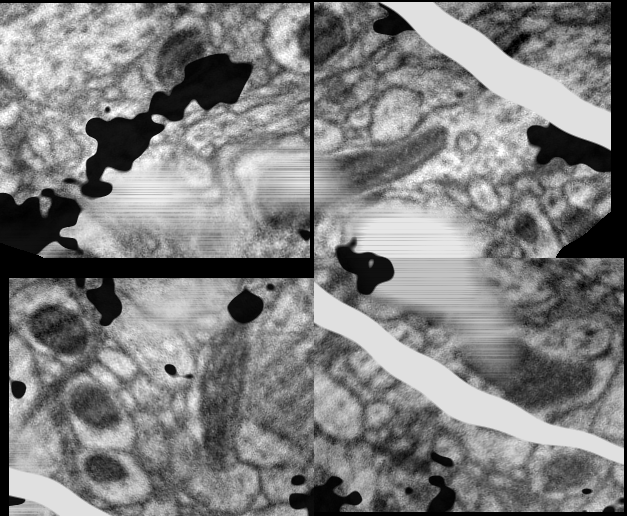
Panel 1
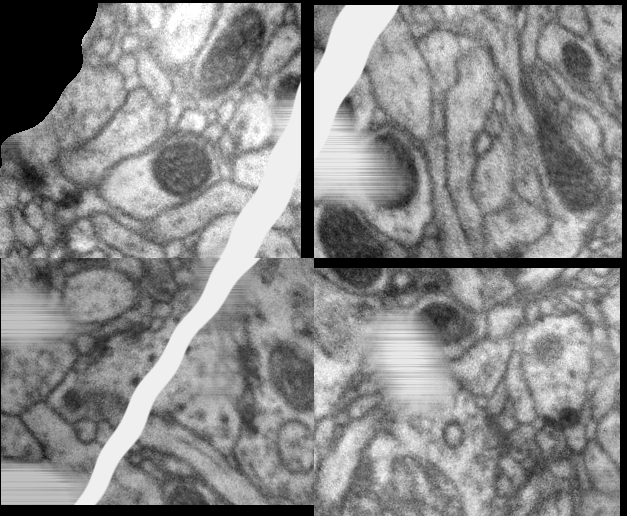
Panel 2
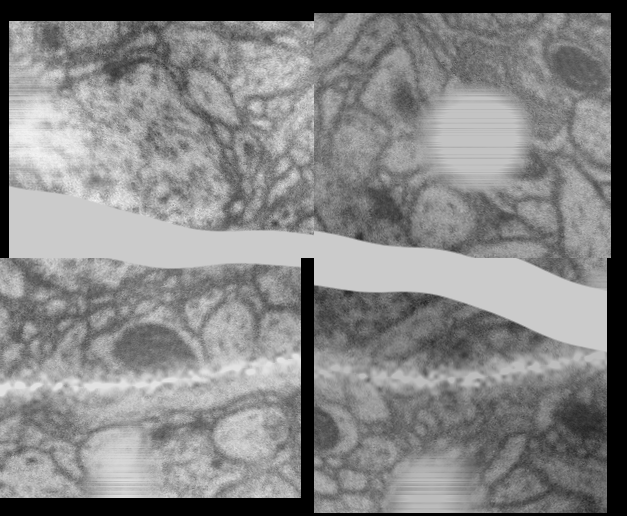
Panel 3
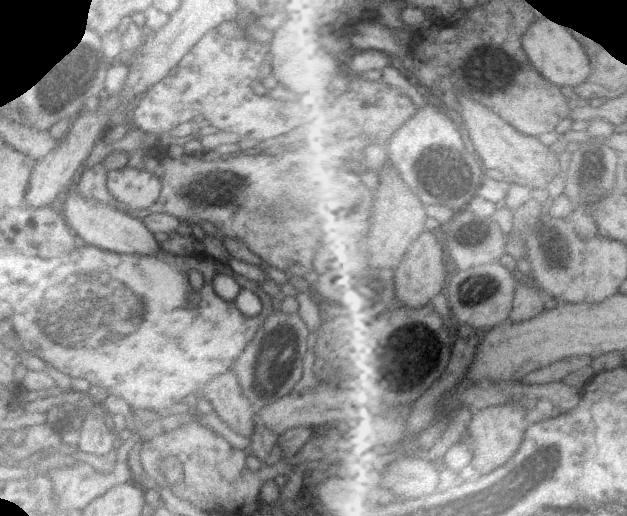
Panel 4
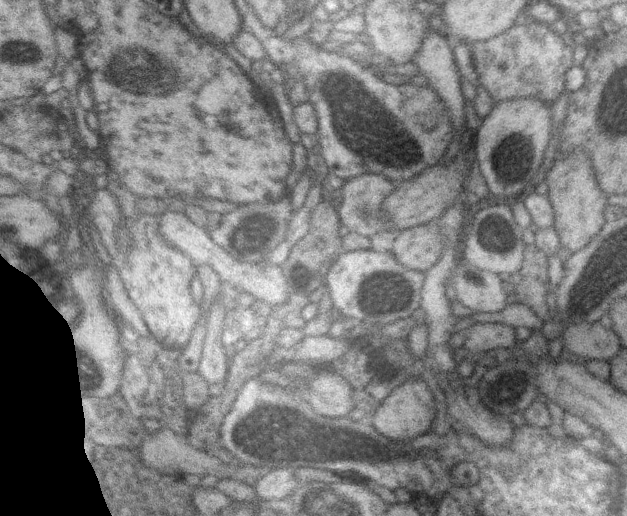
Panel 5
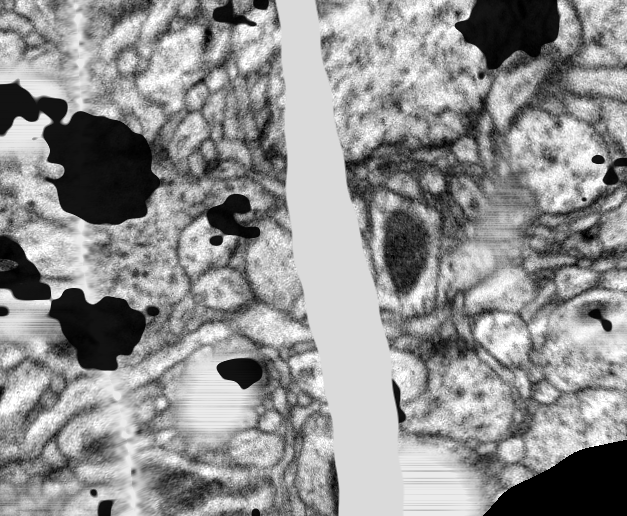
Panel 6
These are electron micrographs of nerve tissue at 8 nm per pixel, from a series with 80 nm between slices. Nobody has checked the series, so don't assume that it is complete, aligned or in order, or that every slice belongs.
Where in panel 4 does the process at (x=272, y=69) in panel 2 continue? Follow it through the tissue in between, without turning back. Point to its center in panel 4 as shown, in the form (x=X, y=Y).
(x=526, y=302)

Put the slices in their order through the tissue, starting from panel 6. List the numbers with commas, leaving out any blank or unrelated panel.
6, 3, 5, 1, 4, 2

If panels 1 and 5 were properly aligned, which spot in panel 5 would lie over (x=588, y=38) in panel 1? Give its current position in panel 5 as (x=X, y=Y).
(x=579, y=464)

